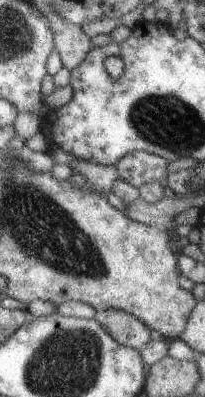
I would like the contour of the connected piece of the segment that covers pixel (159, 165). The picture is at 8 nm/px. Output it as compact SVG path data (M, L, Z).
M133 151L118 160L116 171L118 178L139 188L151 181L164 183L168 163L166 158L150 152Z

